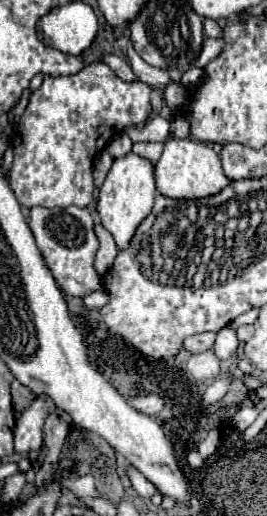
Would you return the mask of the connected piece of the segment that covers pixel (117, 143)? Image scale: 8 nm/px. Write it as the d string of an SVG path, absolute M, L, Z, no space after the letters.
M117 134L109 144L107 144L107 152L113 156L113 158L121 158L125 156L129 150L131 150L133 142L127 134Z

